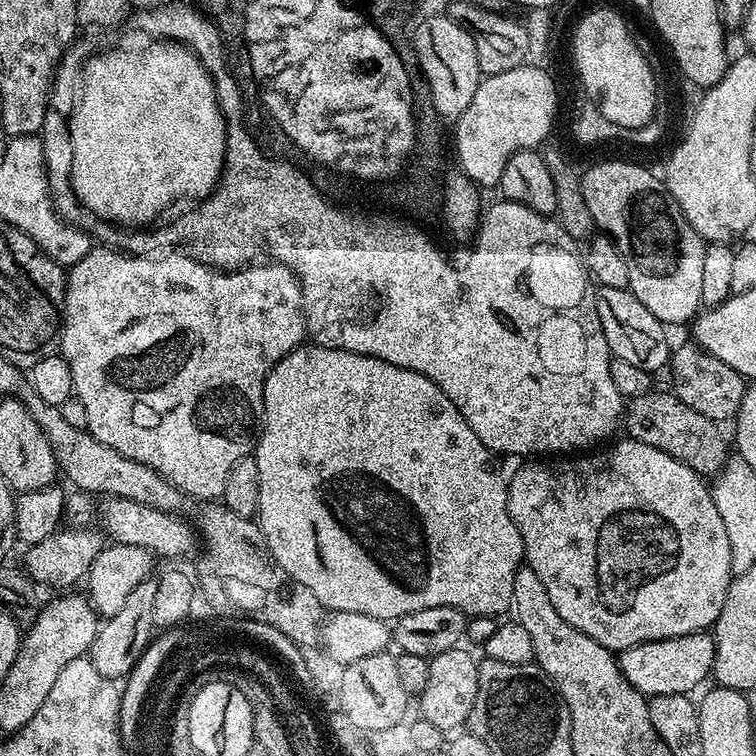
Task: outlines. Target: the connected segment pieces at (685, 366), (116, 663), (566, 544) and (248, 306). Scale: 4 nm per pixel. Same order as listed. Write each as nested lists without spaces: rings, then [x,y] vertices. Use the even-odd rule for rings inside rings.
[[[687,342],[671,349],[670,369],[672,368],[671,391],[690,410],[698,410],[698,414],[706,414],[706,418],[717,422],[731,421],[736,411],[742,406],[742,398],[746,387],[745,377],[740,376],[726,362],[714,358],[699,344]]]
[[[147,578],[131,590],[122,610],[107,617],[97,627],[96,637],[90,649],[90,659],[98,674],[117,682],[129,677],[141,654],[154,639],[154,594],[158,590],[156,580]]]
[[[620,439],[611,445],[613,448],[609,452],[596,450],[591,454],[576,454],[571,458],[540,458],[535,462],[521,463],[524,465],[513,474],[512,480],[510,476],[507,481],[508,509],[510,518],[514,518],[518,526],[518,534],[522,534],[524,559],[527,567],[538,574],[542,586],[546,586],[546,594],[550,594],[550,603],[554,610],[558,610],[558,614],[562,614],[562,618],[566,618],[566,622],[570,622],[574,630],[582,630],[582,634],[611,648],[616,654],[651,640],[669,640],[675,636],[711,629],[722,614],[726,590],[734,575],[730,566],[730,538],[726,535],[726,525],[718,514],[718,506],[714,506],[714,498],[705,477],[690,470],[690,466],[678,462],[678,458],[670,458],[670,454],[654,450],[654,446],[646,446],[646,442]]]
[[[103,246],[91,248],[82,262],[66,272],[68,281],[58,348],[60,344],[59,351],[70,366],[73,393],[80,399],[82,406],[86,406],[87,429],[92,436],[98,438],[98,442],[118,450],[118,454],[150,466],[180,489],[185,497],[197,496],[200,502],[212,502],[223,497],[232,467],[244,457],[253,455],[264,414],[264,383],[270,370],[286,353],[293,352],[305,343],[304,299],[295,274],[281,264],[253,262],[239,270],[221,270],[197,260],[195,255],[183,256],[180,250],[169,252],[172,253],[161,260],[152,260],[151,255],[134,256]]]

